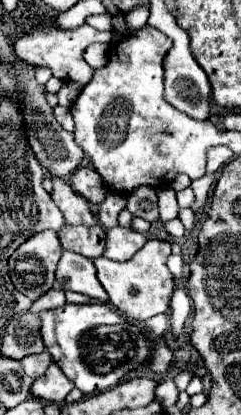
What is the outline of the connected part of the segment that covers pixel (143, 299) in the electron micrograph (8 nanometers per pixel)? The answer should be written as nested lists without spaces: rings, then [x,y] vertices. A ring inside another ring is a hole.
[[[151,239],[143,245],[143,249],[129,261],[109,261],[105,257],[93,259],[93,265],[97,267],[97,277],[103,285],[103,289],[111,297],[111,305],[125,315],[127,319],[135,321],[145,321],[153,315],[167,313],[169,311],[169,301],[171,293],[175,289],[175,281],[171,271],[167,269],[167,257],[171,255],[171,243],[161,239]]]

